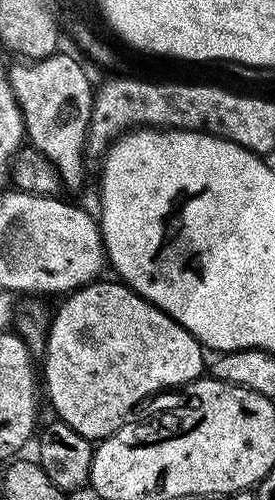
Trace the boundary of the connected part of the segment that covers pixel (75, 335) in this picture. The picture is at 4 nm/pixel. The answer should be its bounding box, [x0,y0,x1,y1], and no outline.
[41,282,205,442]

